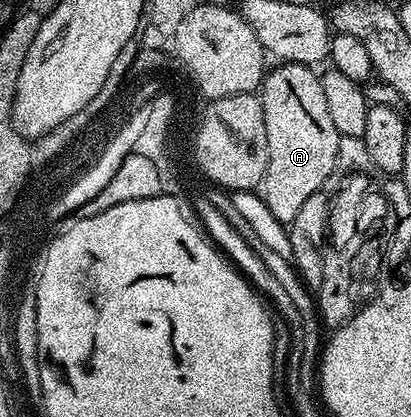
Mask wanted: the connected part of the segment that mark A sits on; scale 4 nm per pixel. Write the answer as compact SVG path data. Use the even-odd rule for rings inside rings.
M280 63L265 74L262 90L258 95L264 120L266 121L266 145L268 146L268 174L262 184L264 204L285 225L294 221L298 209L309 199L310 193L321 190L324 182L332 175L336 167L336 158L340 155L342 137L338 129L334 129L334 120L330 118L330 108L326 105L326 97L322 93L320 75L313 68L301 63Z

